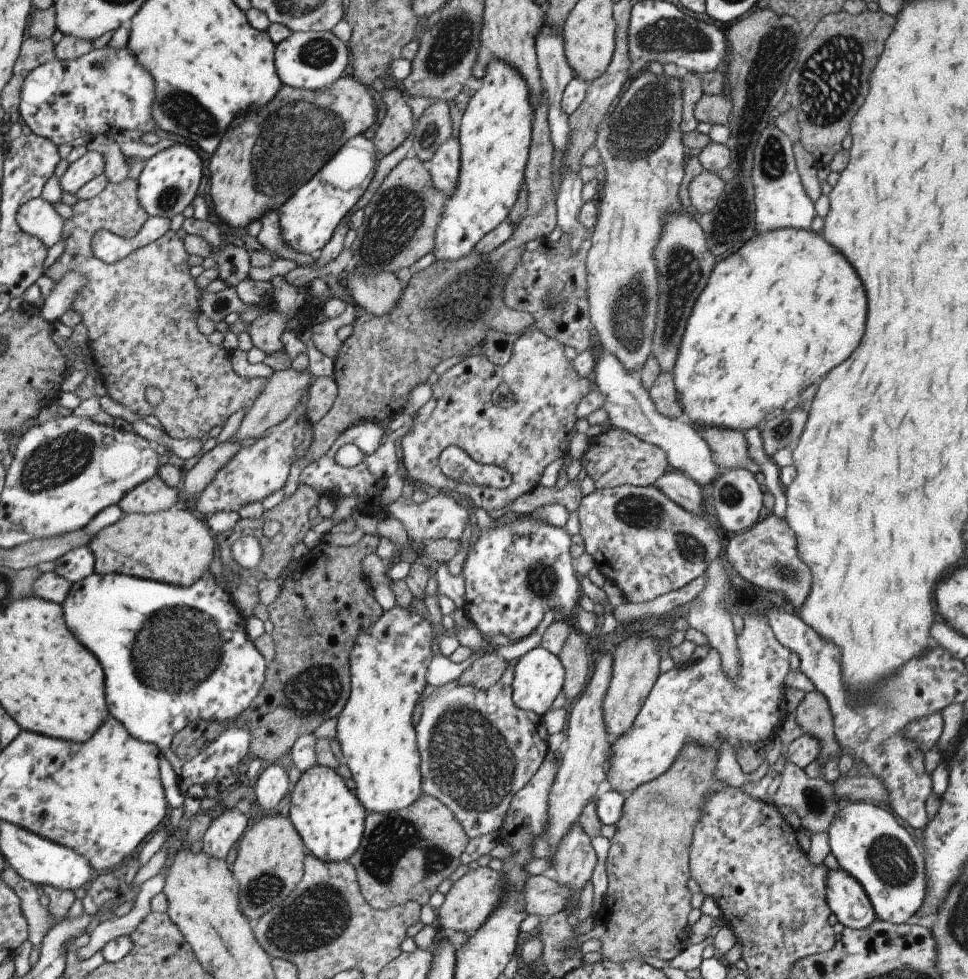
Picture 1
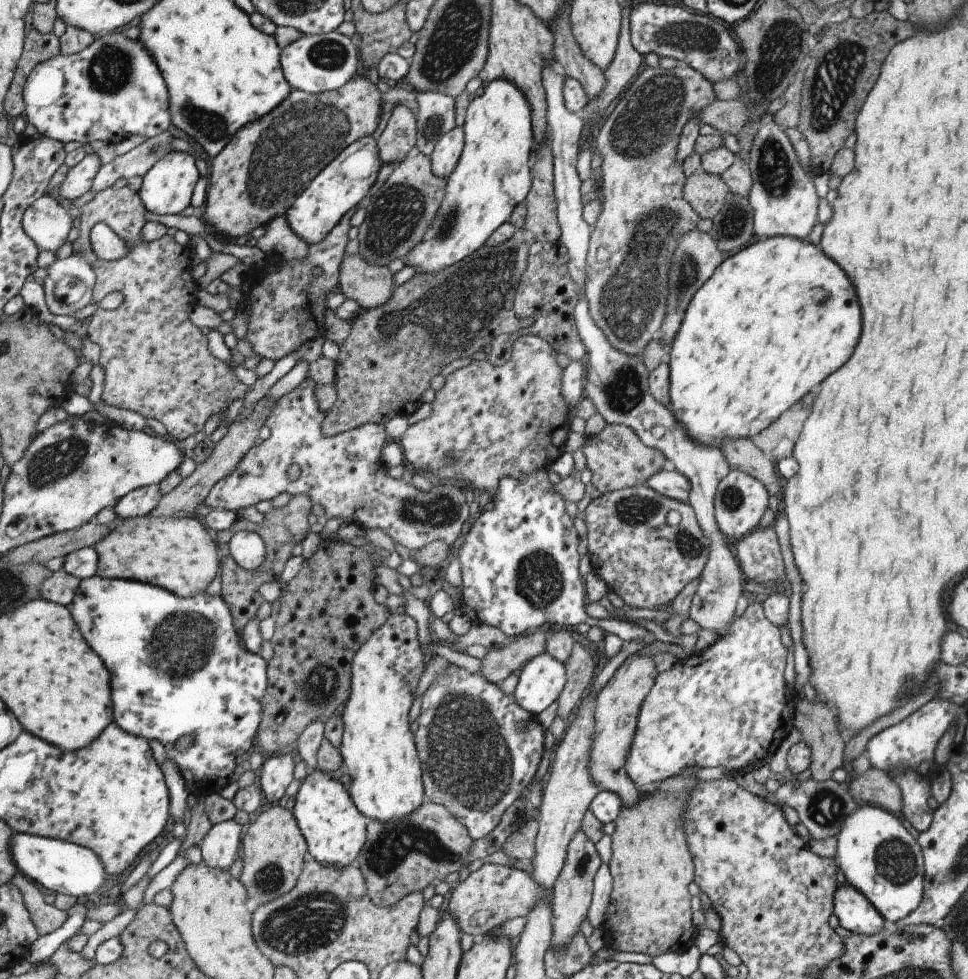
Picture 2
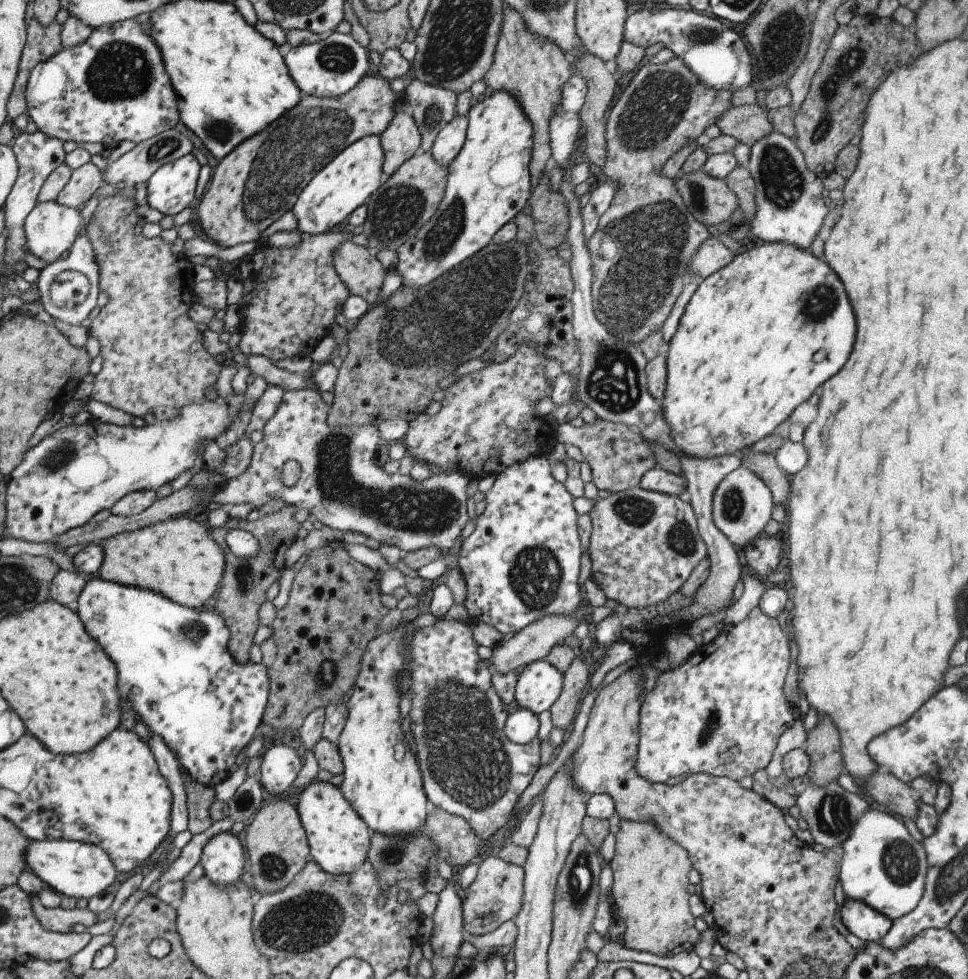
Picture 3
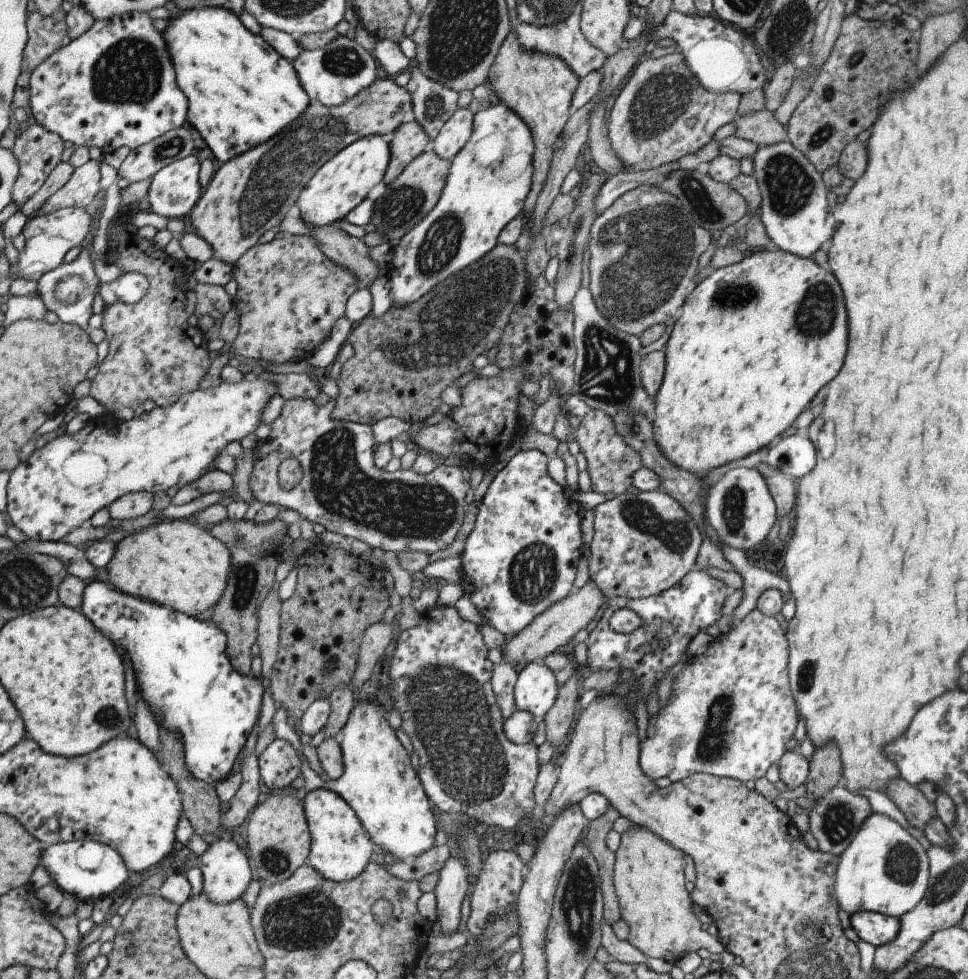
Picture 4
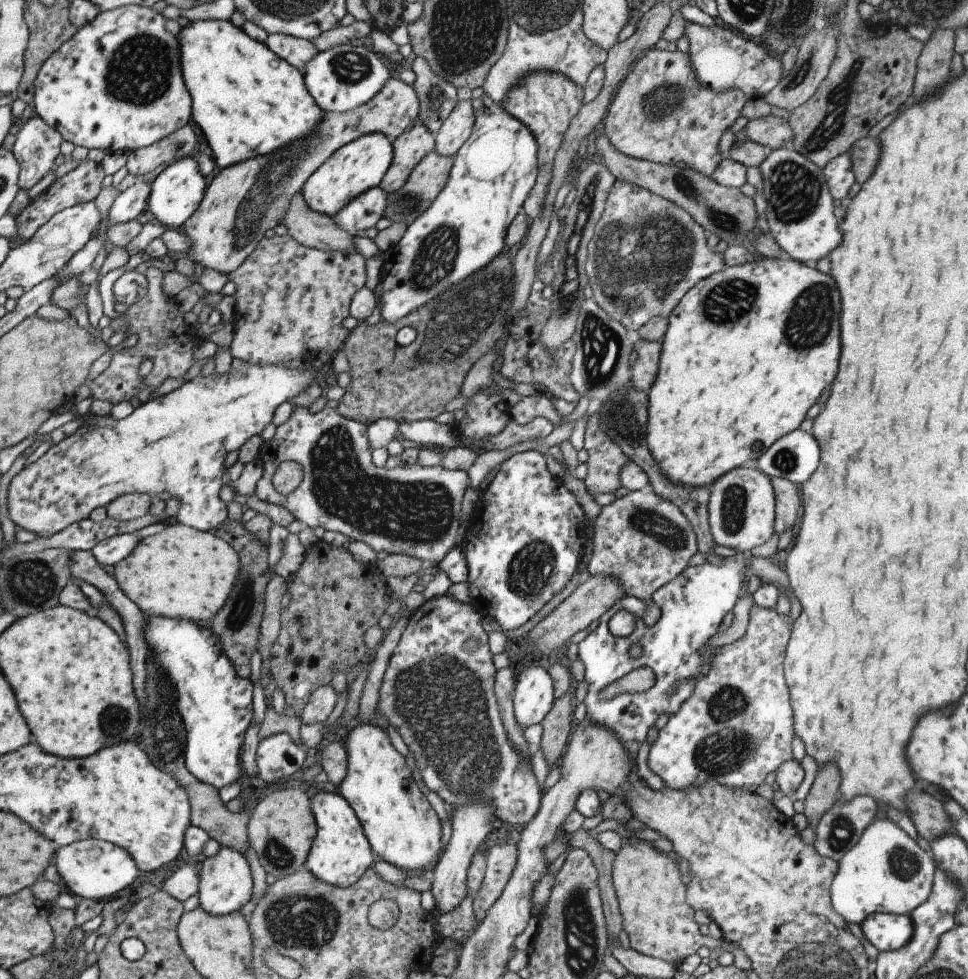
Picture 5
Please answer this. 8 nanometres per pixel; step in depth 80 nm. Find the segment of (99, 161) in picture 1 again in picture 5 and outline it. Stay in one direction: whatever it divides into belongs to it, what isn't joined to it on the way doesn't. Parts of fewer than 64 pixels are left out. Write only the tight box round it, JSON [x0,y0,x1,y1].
[15,160,105,243]

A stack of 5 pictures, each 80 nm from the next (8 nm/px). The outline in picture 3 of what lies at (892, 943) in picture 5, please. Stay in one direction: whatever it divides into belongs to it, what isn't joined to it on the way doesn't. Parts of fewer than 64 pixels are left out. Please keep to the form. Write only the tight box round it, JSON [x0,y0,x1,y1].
[837,899,892,942]

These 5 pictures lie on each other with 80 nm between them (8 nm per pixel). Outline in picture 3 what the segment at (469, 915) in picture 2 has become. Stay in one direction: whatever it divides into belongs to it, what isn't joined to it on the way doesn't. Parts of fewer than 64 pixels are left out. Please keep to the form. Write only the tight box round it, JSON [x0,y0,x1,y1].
[460,857,523,936]

